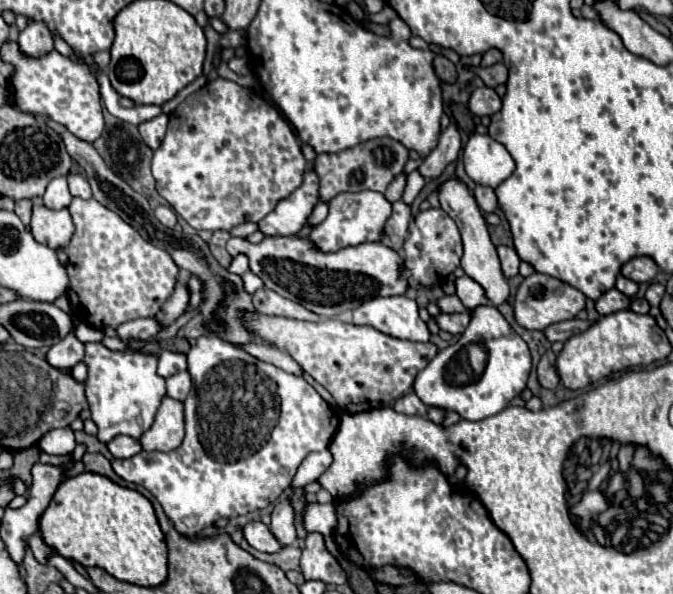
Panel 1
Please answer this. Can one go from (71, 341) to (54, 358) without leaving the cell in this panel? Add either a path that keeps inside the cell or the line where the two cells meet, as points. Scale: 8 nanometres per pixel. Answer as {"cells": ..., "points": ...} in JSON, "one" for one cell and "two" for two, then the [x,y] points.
{"cells":"one","points":[[54,357]]}

